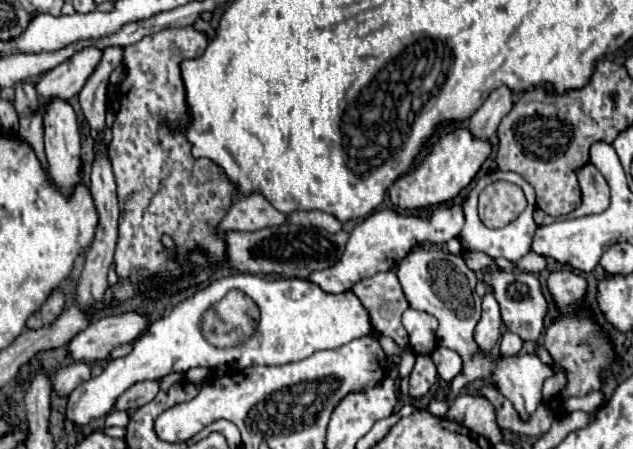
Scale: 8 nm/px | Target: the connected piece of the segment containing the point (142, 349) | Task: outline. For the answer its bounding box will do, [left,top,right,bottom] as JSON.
[66,274,374,426]

